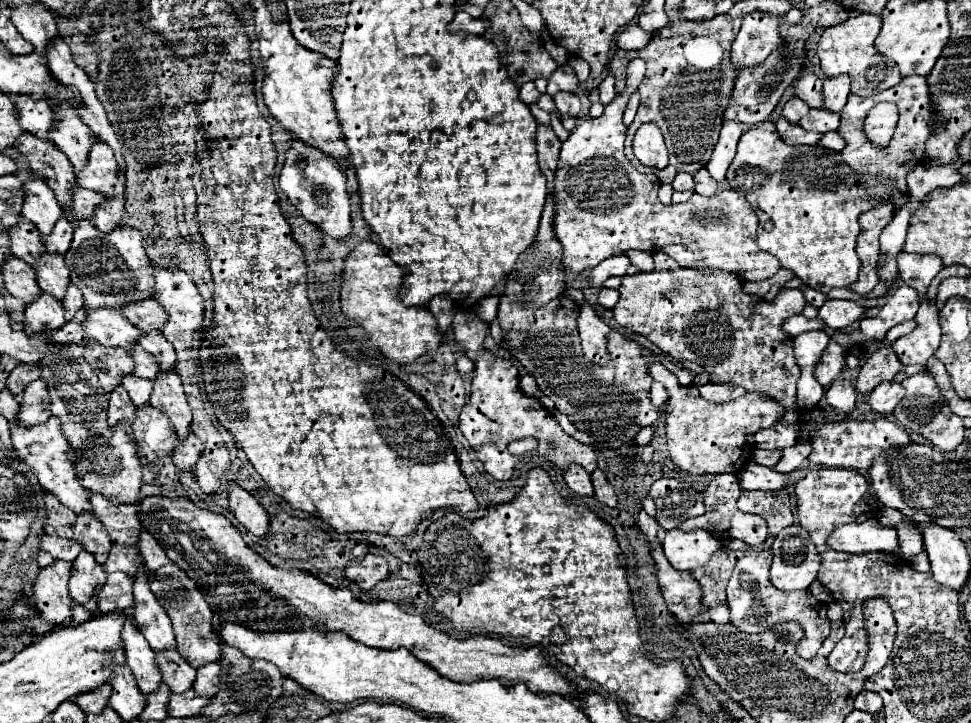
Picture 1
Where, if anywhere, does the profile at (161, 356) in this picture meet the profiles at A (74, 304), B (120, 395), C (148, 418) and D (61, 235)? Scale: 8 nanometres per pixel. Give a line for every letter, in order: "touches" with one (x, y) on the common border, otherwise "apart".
A: apart
B: apart
C: apart
D: apart

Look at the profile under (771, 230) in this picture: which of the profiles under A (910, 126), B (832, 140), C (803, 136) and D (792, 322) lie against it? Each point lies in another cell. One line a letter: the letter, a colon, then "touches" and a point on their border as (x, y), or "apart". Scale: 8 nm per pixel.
A: touches (869, 177)
B: touches (827, 148)
C: touches (790, 144)
D: apart

